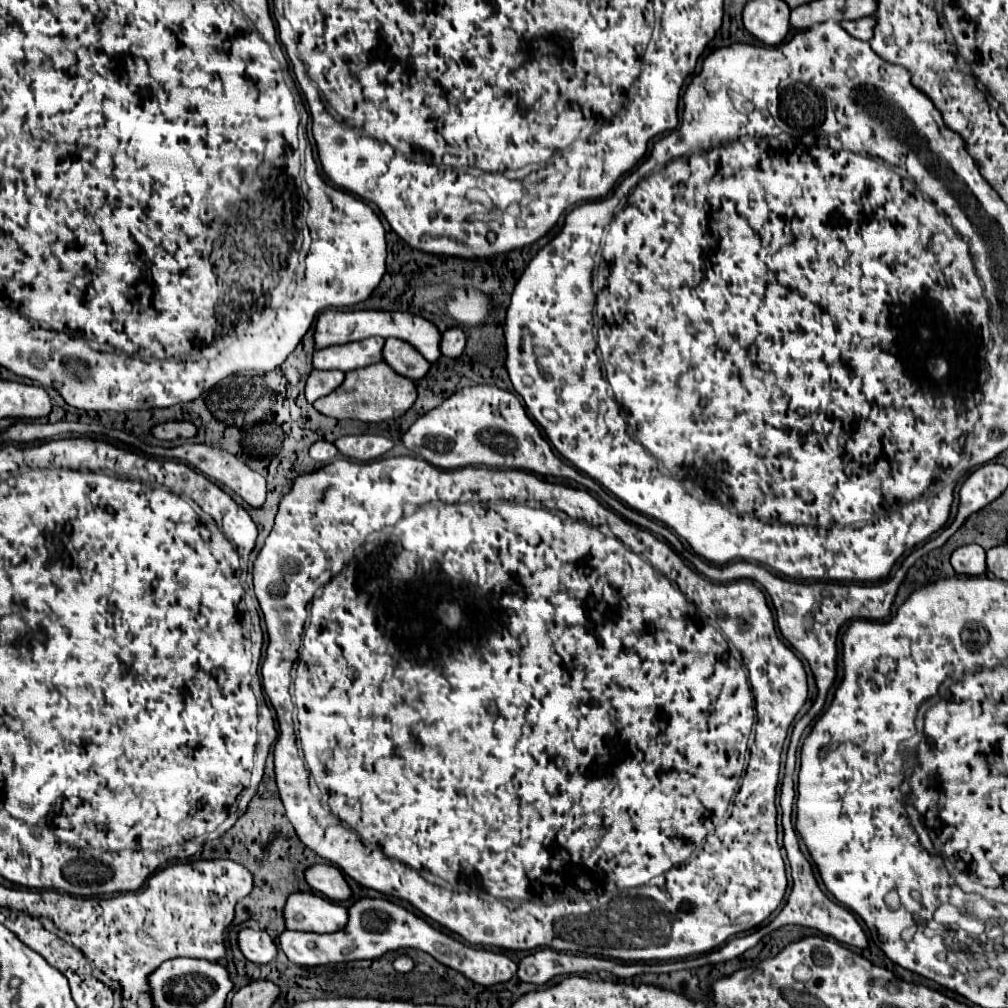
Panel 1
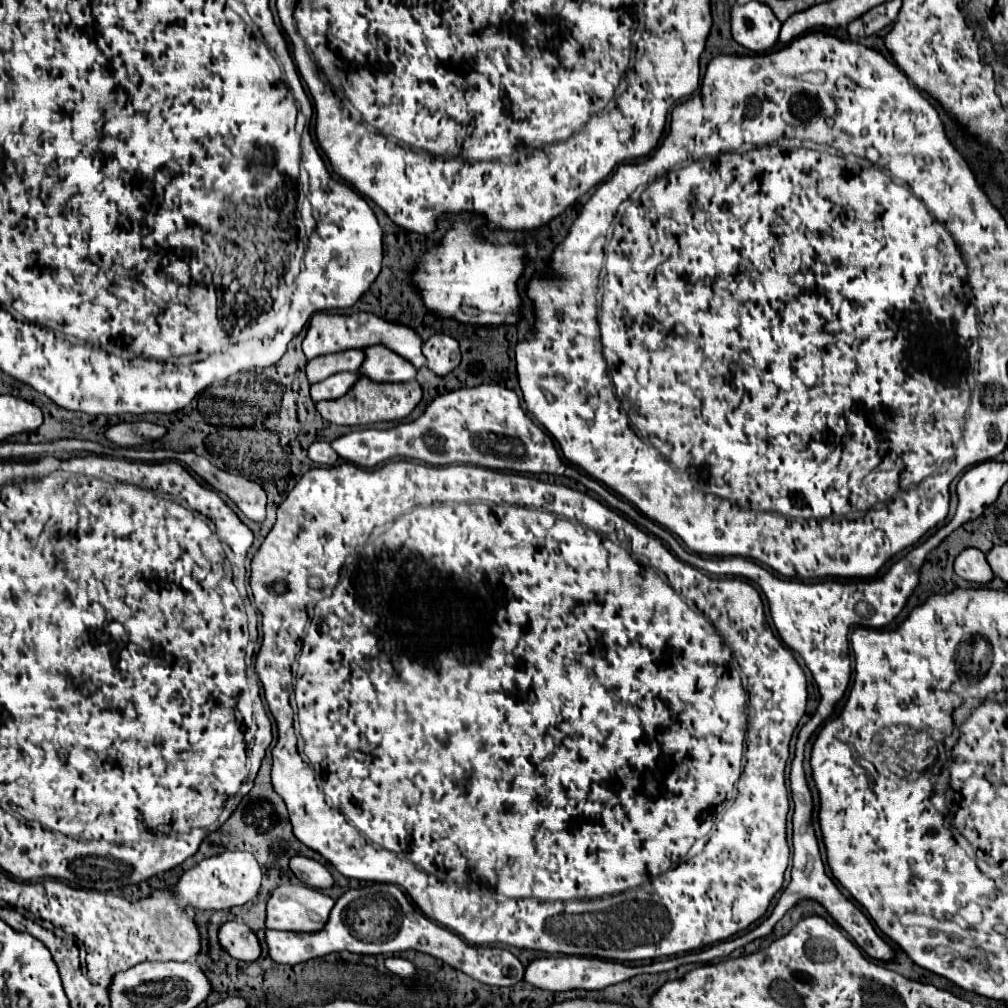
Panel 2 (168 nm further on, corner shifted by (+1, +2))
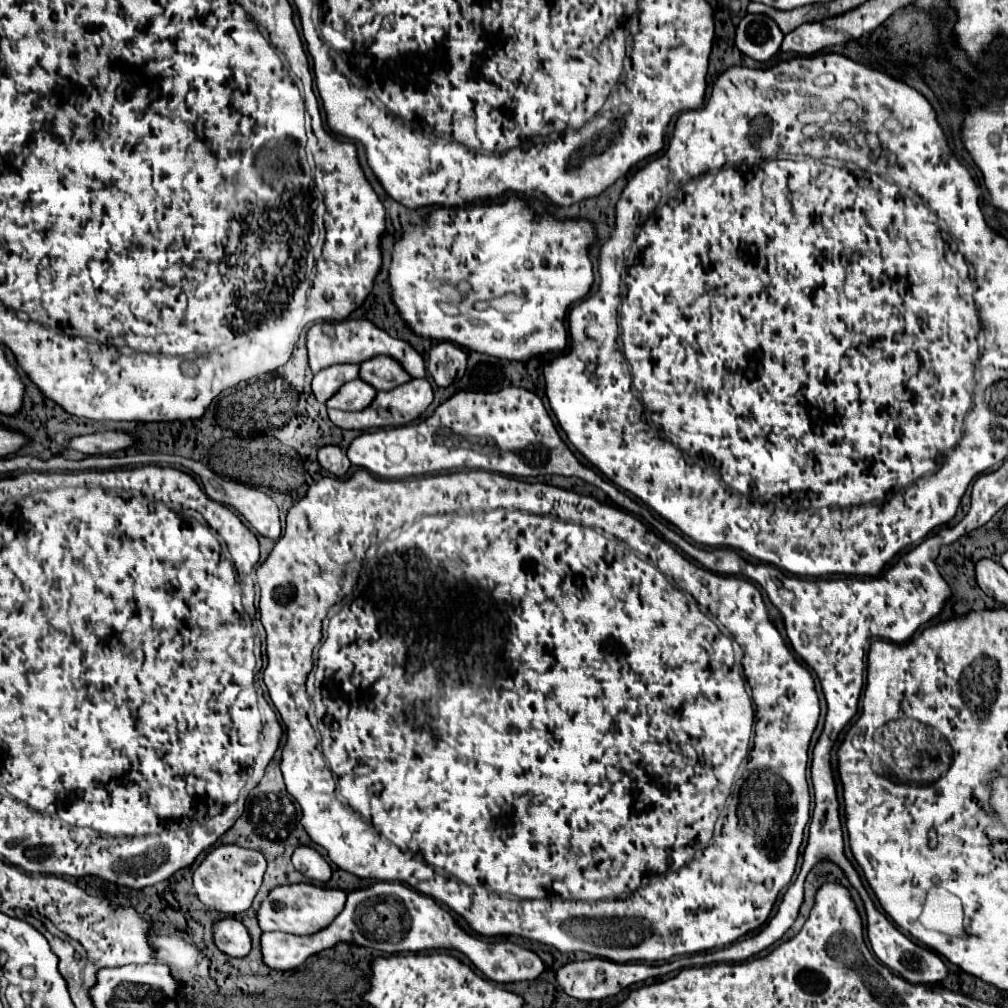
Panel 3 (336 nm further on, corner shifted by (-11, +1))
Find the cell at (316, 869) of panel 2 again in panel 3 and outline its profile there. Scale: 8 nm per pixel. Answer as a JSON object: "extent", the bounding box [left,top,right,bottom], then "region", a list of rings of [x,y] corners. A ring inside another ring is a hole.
{"extent":[292,846,332,884],"region":[[[308,846],[296,848],[296,852],[292,854],[292,864],[300,874],[304,874],[312,882],[326,884],[332,878],[330,864],[314,848]]]}

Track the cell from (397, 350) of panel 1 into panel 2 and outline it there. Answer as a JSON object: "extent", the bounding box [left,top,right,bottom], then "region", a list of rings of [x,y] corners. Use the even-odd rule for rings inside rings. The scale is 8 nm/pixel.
{"extent":[358,347,416,383],"region":[[[384,347],[364,349],[364,361],[358,373],[376,383],[402,383],[416,377],[416,369],[410,363],[404,363],[394,351]]]}

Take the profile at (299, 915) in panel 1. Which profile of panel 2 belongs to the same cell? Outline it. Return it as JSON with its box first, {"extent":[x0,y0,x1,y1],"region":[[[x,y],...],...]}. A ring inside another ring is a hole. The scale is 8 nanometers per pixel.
{"extent":[266,883,334,931],"region":[[[284,883],[276,887],[266,903],[266,929],[278,931],[320,931],[328,921],[330,909],[334,907],[334,899],[322,895],[320,891],[306,885]]]}

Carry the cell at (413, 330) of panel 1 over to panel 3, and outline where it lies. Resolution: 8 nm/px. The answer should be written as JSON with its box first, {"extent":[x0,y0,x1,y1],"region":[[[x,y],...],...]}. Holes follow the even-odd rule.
{"extent":[306,320,428,378],"region":[[[340,320],[340,322],[320,322],[314,324],[308,330],[306,336],[306,346],[308,346],[308,360],[310,360],[310,368],[312,372],[320,372],[322,368],[328,368],[332,364],[344,364],[344,362],[352,362],[352,364],[362,364],[368,358],[374,358],[378,354],[386,354],[396,358],[410,376],[414,378],[424,378],[428,374],[426,370],[426,362],[422,358],[422,354],[418,350],[414,350],[408,342],[392,338],[390,334],[386,334],[382,328],[378,328],[374,322],[370,320]]]}

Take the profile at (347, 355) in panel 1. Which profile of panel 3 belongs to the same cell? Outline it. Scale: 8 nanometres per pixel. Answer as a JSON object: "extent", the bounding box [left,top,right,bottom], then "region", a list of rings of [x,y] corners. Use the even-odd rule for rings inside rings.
{"extent":[312,364,360,402],"region":[[[336,364],[336,368],[324,368],[324,372],[318,372],[312,380],[312,392],[320,402],[326,402],[342,384],[354,380],[360,372],[360,366],[356,364]]]}

